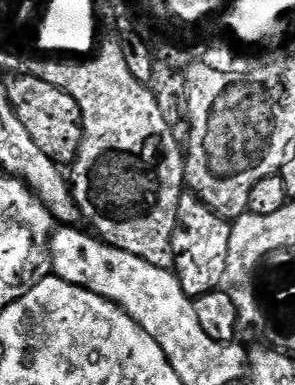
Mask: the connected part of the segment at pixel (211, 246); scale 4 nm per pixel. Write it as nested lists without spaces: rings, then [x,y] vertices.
[[[185,194],[178,202],[178,214],[174,226],[174,271],[182,290],[193,298],[217,291],[226,280],[226,249],[230,246],[231,223],[223,220],[210,206],[206,206],[198,197]]]

